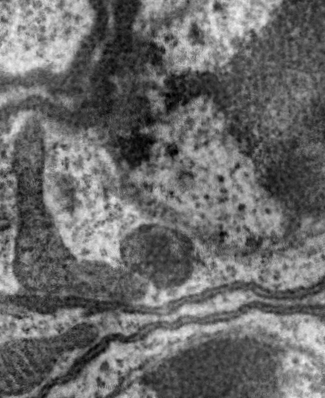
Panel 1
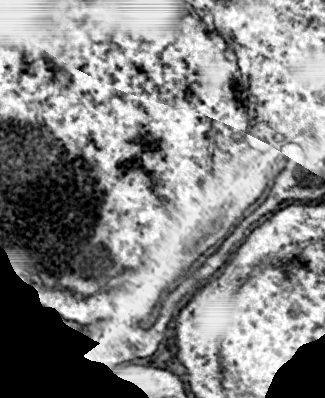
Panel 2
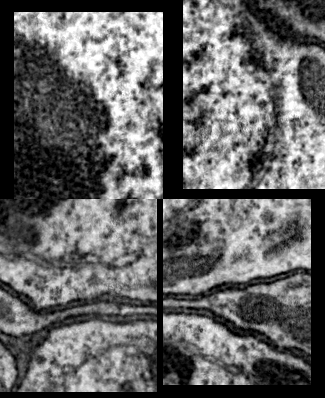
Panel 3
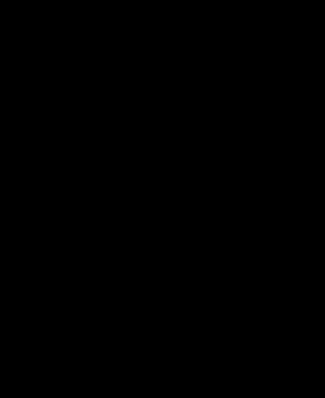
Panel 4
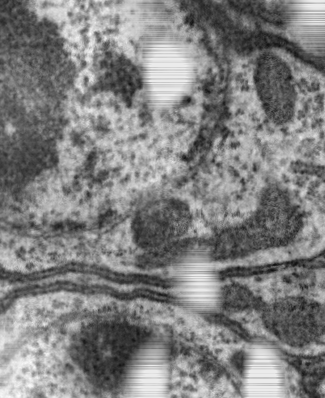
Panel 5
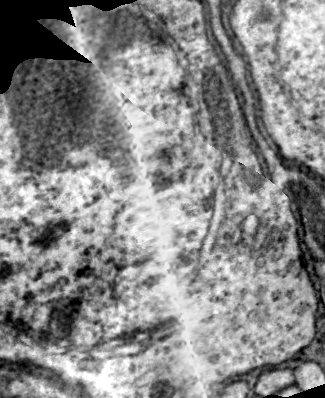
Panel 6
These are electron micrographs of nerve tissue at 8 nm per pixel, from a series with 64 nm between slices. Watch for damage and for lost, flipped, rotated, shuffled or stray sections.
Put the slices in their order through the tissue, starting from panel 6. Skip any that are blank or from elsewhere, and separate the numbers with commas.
6, 2, 3, 5, 1

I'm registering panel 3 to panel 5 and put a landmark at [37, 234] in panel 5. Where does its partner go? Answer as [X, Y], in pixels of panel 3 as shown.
[67, 263]

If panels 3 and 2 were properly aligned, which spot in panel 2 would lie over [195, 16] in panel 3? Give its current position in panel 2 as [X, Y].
[88, 25]

